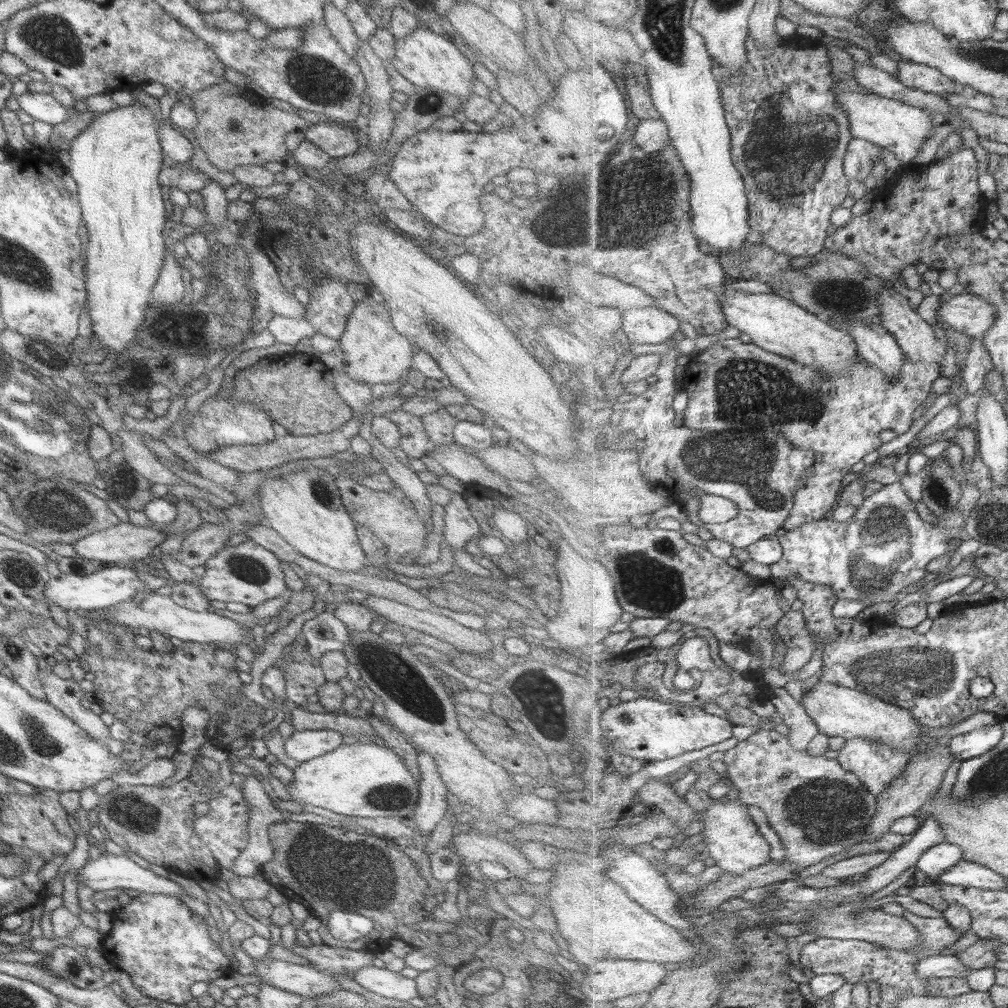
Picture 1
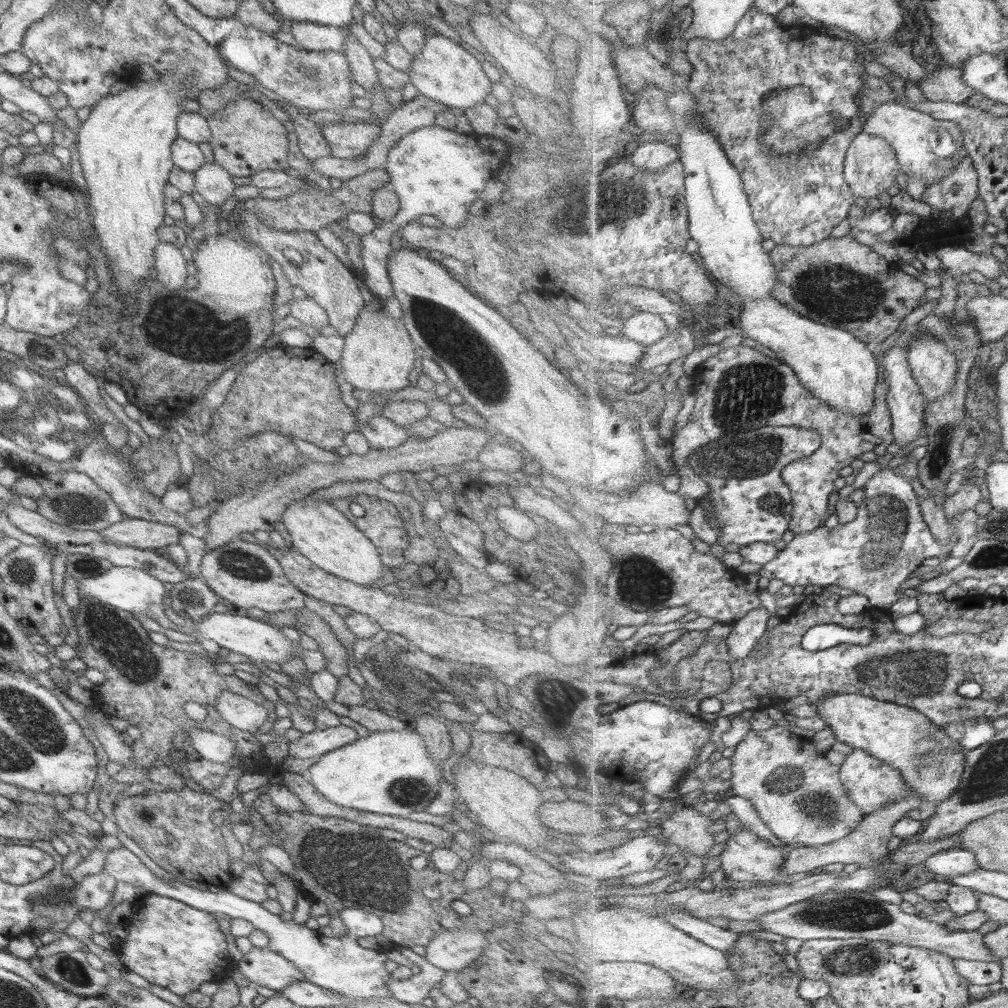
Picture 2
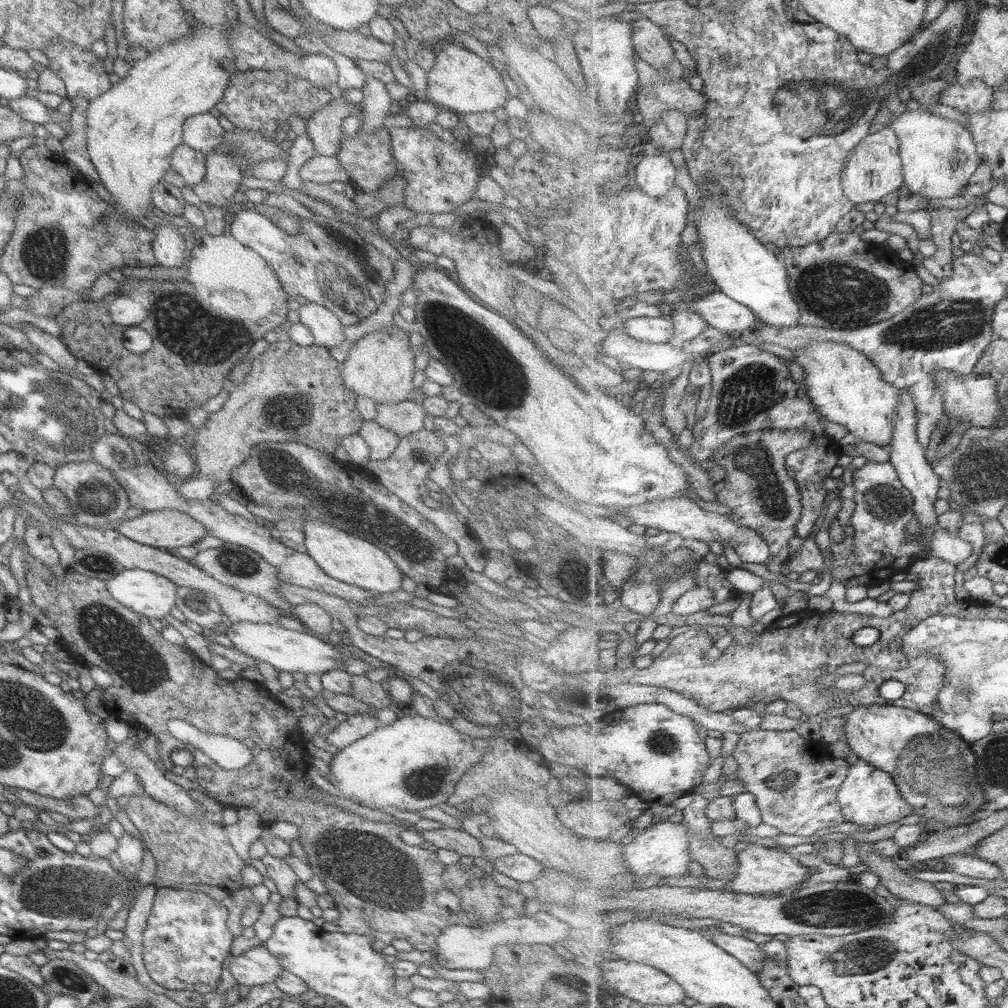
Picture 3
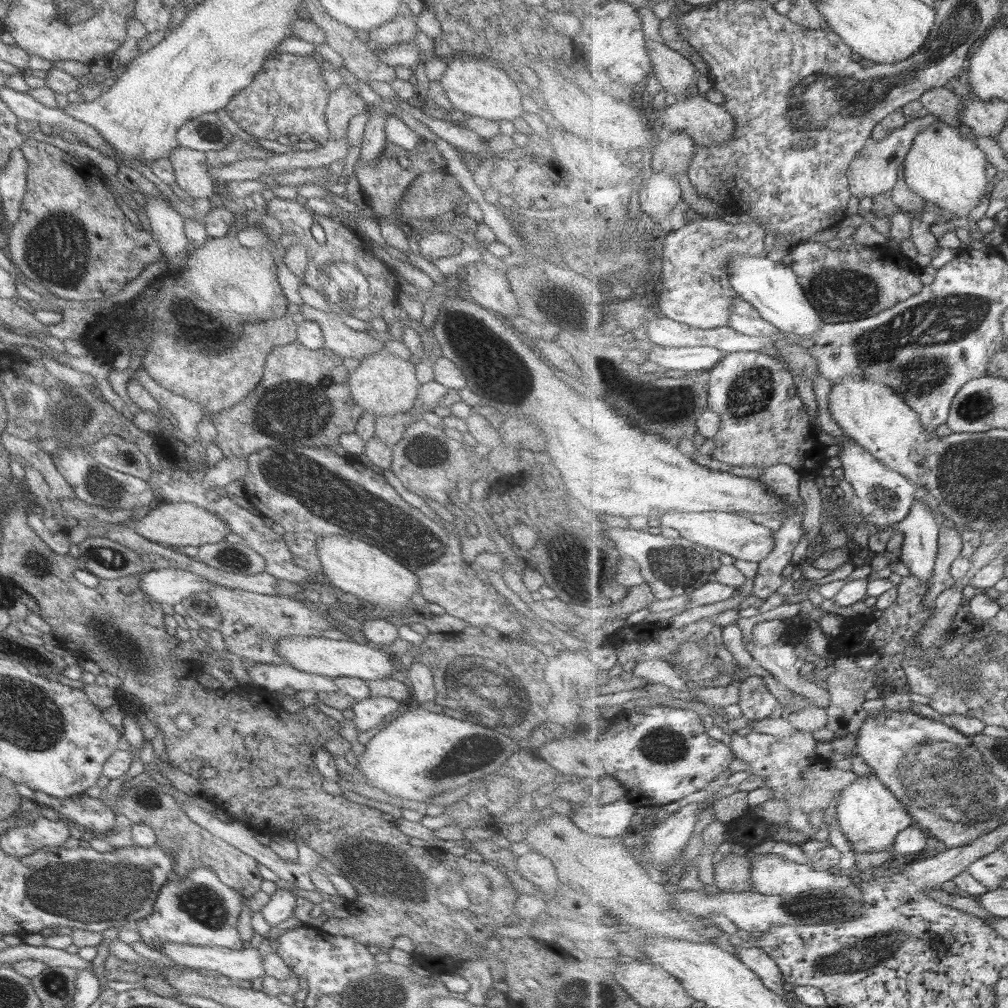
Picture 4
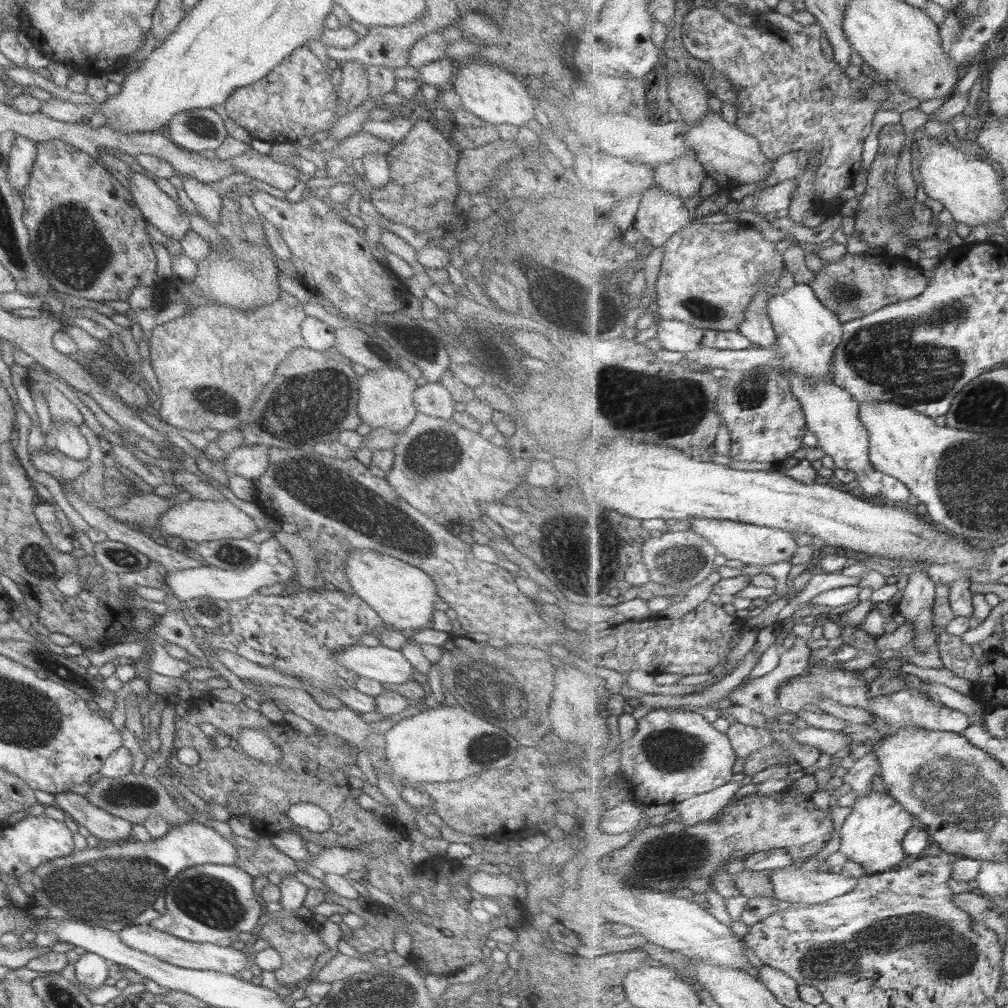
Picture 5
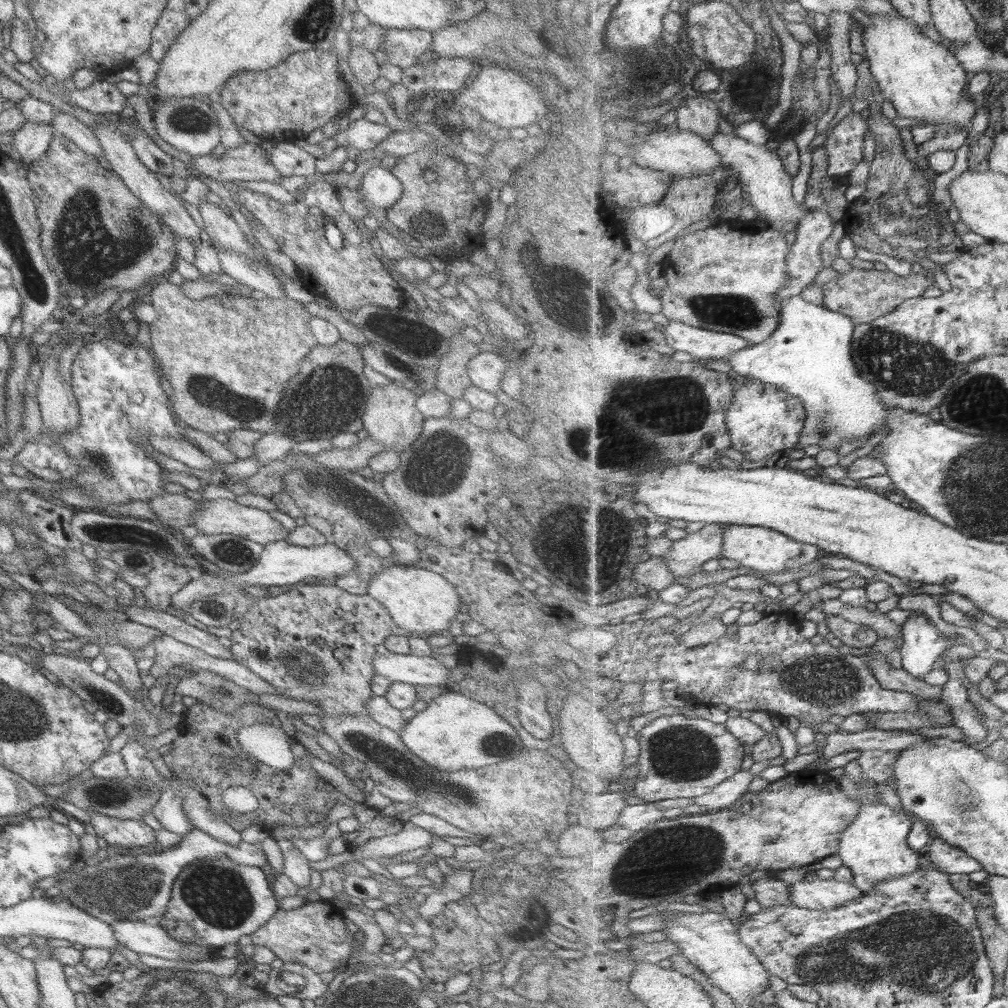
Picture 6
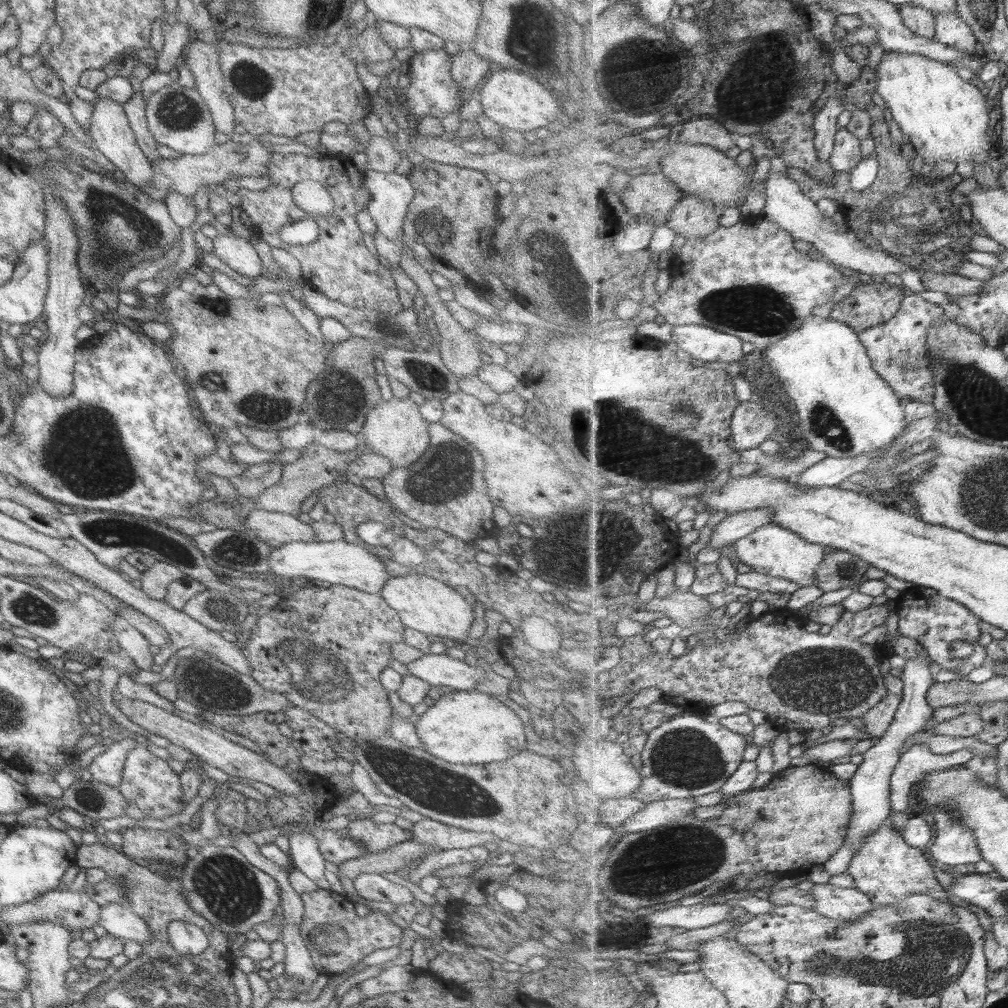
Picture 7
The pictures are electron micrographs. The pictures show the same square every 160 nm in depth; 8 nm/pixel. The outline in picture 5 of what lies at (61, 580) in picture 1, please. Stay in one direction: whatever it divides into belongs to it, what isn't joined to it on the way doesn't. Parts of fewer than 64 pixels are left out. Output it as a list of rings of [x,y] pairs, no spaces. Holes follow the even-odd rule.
[[[269,538],[258,544],[256,561],[251,566],[241,568],[241,570],[227,571],[201,564],[199,567],[165,574],[163,585],[171,591],[171,594],[179,602],[207,597],[224,600],[227,603],[230,600],[239,600],[251,596],[267,586],[290,583],[294,574],[293,566],[293,559],[290,554],[282,549],[282,546],[275,538]]]

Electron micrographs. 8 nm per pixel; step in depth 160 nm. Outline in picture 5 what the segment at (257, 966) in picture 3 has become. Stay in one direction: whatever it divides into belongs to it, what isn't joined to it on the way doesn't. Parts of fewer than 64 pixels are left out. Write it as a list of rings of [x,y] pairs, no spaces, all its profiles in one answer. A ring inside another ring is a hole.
[[[149,922],[147,924],[135,924],[135,926],[124,926],[117,931],[120,941],[125,946],[178,967],[193,970],[209,969],[213,972],[233,975],[235,972],[243,970],[247,966],[245,965],[245,955],[239,950],[233,949],[232,947],[217,946],[216,944],[184,941],[151,928]]]

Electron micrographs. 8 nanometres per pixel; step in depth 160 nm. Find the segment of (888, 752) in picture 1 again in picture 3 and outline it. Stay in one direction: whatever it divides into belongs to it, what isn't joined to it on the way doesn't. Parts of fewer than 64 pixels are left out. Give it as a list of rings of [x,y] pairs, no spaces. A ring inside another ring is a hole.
[[[863,760],[849,766],[848,778],[840,789],[838,800],[844,808],[845,823],[855,823],[870,831],[871,826],[874,829],[889,826],[889,824],[895,824],[903,818],[909,817],[909,814],[915,813],[913,806],[909,805],[909,802],[905,801],[901,795],[901,790],[893,775],[881,771]]]

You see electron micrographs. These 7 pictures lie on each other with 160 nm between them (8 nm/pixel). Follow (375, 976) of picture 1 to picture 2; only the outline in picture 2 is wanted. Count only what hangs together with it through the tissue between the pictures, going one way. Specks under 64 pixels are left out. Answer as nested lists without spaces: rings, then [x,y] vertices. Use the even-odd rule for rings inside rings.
[[[423,962],[421,970],[405,980],[389,979],[387,985],[390,996],[402,1003],[417,1004],[428,997],[428,992],[434,984],[438,984],[446,972]]]

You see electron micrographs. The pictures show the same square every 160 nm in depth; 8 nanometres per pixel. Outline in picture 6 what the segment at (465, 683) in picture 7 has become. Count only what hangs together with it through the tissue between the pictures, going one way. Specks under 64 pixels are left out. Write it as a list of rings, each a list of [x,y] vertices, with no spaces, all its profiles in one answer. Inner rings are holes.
[[[407,654],[379,655],[372,660],[375,675],[389,679],[390,682],[417,686],[446,687],[449,680],[449,667],[431,657],[416,657]]]

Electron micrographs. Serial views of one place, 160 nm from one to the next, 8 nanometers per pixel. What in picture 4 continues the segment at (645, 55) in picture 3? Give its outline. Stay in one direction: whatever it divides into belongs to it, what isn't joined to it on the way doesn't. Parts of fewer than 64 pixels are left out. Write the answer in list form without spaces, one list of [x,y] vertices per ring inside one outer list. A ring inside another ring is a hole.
[[[659,38],[646,39],[646,44],[648,45],[654,64],[655,76],[663,84],[663,87],[665,87],[666,93],[671,95],[675,94],[679,100],[693,97],[693,94],[690,96],[687,92],[691,90],[691,87],[697,85],[697,74],[699,70],[691,62],[691,59],[673,50],[670,46],[663,44]]]

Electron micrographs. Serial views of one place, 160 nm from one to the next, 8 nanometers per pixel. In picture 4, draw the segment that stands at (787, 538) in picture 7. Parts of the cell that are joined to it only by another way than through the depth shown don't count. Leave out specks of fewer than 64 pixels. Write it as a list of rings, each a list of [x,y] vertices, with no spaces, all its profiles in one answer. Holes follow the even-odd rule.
[[[669,512],[660,514],[659,521],[663,530],[678,531],[681,536],[702,544],[707,548],[727,553],[736,560],[760,564],[776,548],[775,531],[753,520],[727,512]]]

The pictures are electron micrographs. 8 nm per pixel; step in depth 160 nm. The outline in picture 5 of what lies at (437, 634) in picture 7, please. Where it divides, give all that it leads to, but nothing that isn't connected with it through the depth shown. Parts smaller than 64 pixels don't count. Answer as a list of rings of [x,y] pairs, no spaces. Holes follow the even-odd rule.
[[[354,550],[342,564],[345,580],[358,596],[367,603],[386,625],[404,633],[431,628],[434,606],[440,600],[431,578],[419,568],[398,558],[379,554],[372,550]]]

